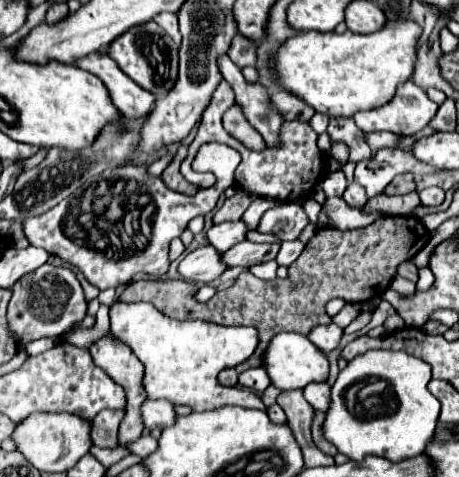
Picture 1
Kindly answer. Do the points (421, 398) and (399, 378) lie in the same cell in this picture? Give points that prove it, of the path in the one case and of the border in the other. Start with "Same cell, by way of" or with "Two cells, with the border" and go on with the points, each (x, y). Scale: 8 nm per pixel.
Same cell, by way of (410, 384)

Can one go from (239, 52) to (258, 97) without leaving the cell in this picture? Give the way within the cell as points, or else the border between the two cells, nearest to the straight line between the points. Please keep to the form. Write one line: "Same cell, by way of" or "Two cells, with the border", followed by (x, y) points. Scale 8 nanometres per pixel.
Two cells, with the border (227, 55), (230, 57), (230, 60), (232, 60), (232, 62), (236, 64), (238, 68), (241, 69)

